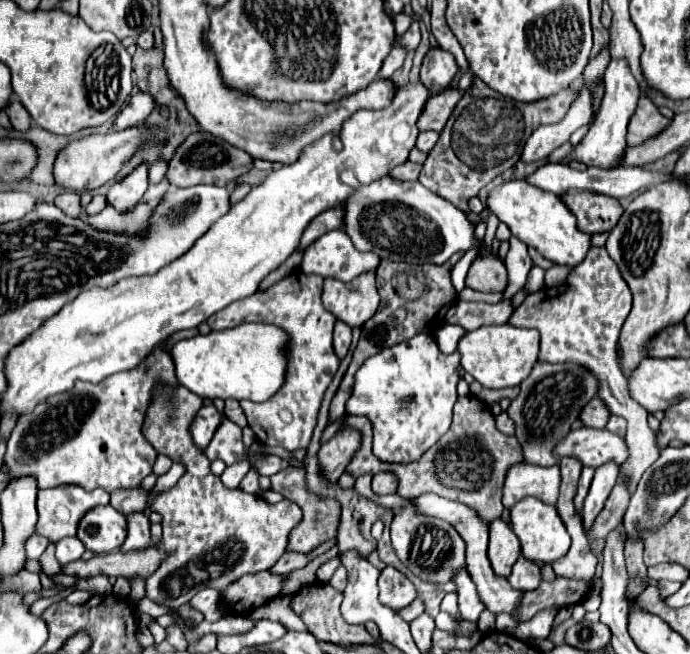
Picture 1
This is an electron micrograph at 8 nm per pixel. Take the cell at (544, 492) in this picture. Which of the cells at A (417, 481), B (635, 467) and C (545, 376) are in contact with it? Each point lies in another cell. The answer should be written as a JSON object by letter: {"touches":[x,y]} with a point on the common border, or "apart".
{"A":{"touches":[503,482]},"B":"apart","C":{"touches":[539,464]}}

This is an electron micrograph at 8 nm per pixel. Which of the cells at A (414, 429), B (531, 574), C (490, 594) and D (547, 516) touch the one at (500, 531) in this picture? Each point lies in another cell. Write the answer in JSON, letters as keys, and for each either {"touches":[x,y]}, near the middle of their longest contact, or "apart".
{"A":"apart","B":{"touches":[513,565]},"C":{"touches":[488,556]},"D":{"touches":[516,537]}}

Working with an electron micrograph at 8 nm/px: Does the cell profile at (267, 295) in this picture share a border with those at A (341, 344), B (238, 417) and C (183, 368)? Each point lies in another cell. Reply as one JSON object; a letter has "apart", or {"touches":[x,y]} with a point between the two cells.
{"A":{"touches":[332,341]},"B":{"touches":[243,412]},"C":{"touches":[284,354]}}

